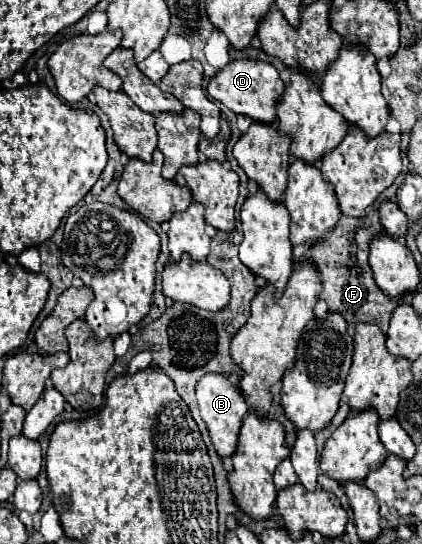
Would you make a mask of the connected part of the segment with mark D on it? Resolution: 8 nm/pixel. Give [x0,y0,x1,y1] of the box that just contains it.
[207,59,285,123]

